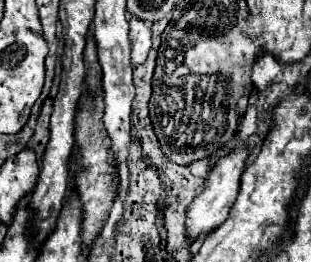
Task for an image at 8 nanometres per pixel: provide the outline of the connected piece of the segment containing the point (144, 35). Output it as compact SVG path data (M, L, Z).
M136 16L130 18L130 38L132 38L132 64L142 64L152 48L152 28L146 20Z

